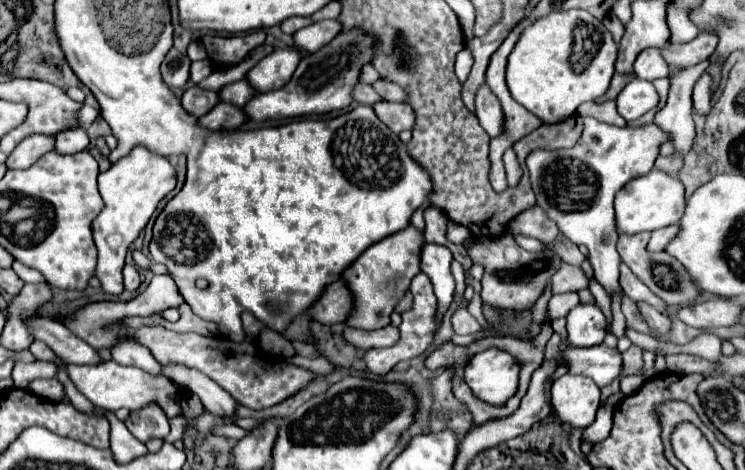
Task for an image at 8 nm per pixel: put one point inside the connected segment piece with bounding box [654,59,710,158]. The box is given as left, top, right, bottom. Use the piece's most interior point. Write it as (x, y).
(675, 118)

